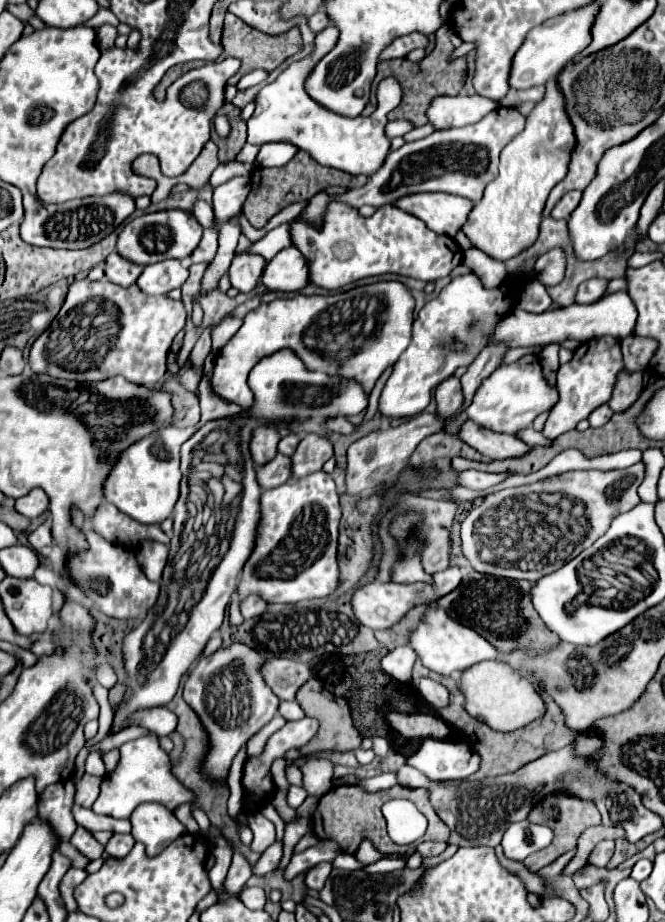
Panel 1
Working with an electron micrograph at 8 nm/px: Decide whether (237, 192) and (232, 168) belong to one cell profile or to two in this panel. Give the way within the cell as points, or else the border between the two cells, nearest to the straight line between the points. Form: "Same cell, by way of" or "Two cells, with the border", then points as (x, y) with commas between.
Two cells, with the border (214, 188), (218, 187), (220, 184), (226, 183), (227, 181), (229, 181), (229, 179), (232, 179), (233, 177), (250, 176)

